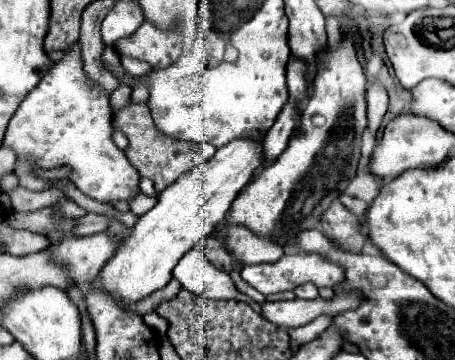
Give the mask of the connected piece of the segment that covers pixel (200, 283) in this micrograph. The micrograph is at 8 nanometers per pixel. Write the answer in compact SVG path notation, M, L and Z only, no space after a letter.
M191 248L177 262L177 266L173 268L173 278L177 278L181 286L189 292L195 292L199 296L213 298L213 300L231 300L231 298L241 300L241 302L247 302L256 313L261 314L260 304L251 300L249 296L245 296L243 292L239 292L231 276L213 268L213 264L205 260L199 248Z

